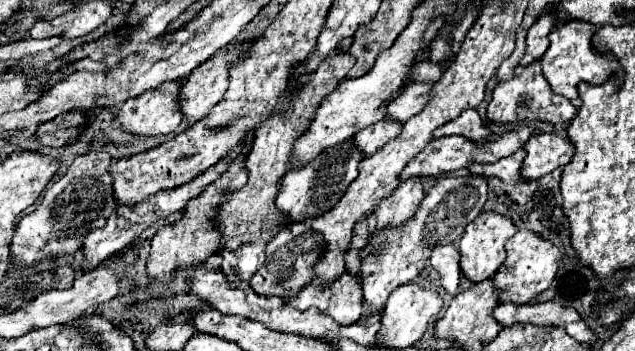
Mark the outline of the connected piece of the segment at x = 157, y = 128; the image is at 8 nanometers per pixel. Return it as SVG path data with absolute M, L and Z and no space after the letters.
M171 80L161 84L153 92L145 92L139 98L127 100L119 110L115 124L123 124L123 128L131 134L143 134L143 136L161 136L173 132L181 124L181 108L177 108L177 92L181 92L181 82Z

